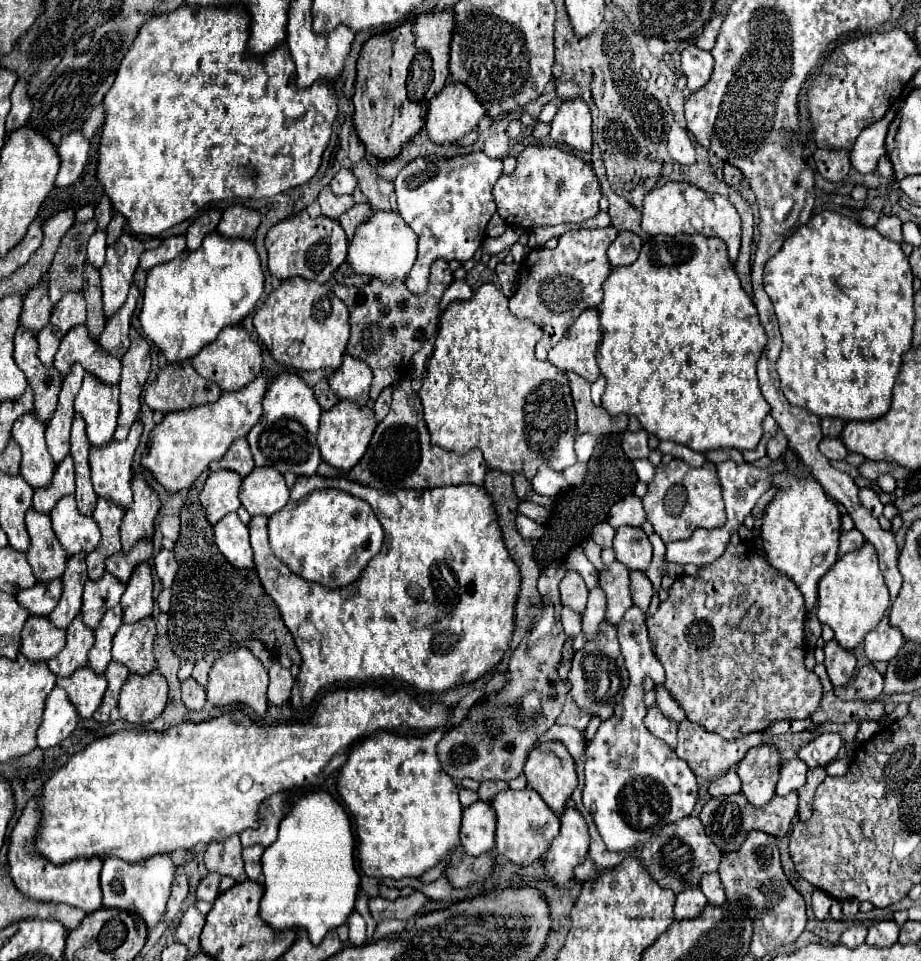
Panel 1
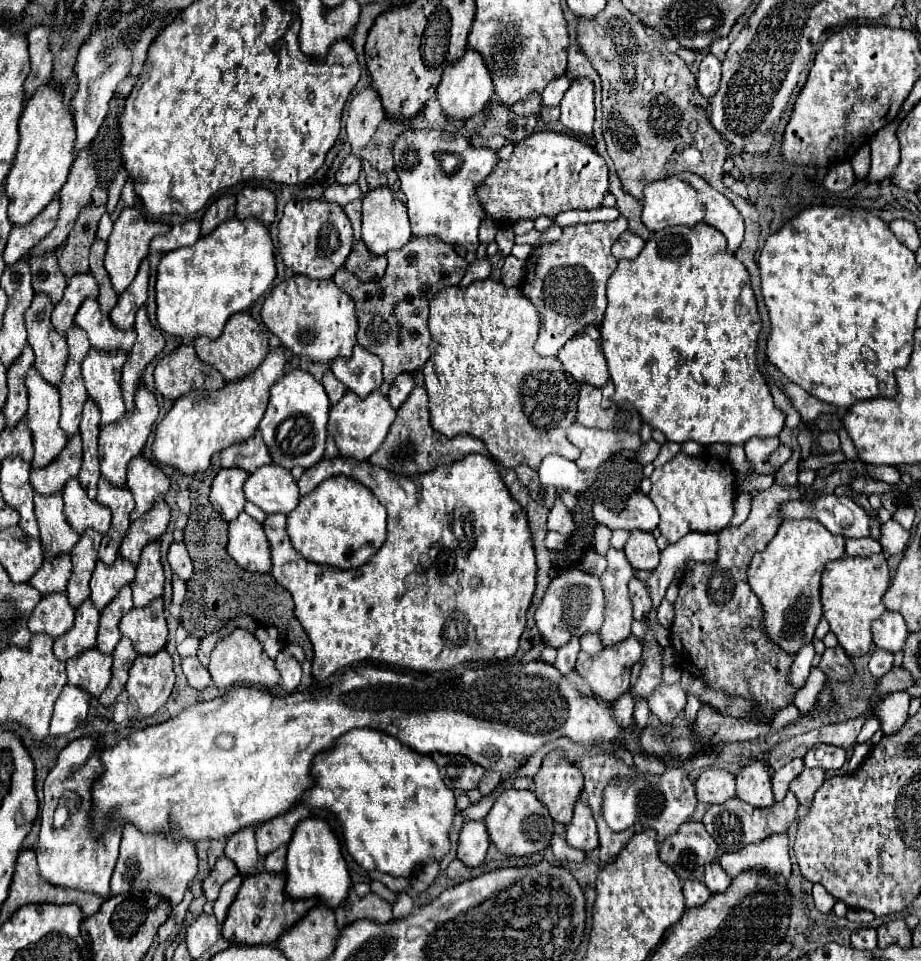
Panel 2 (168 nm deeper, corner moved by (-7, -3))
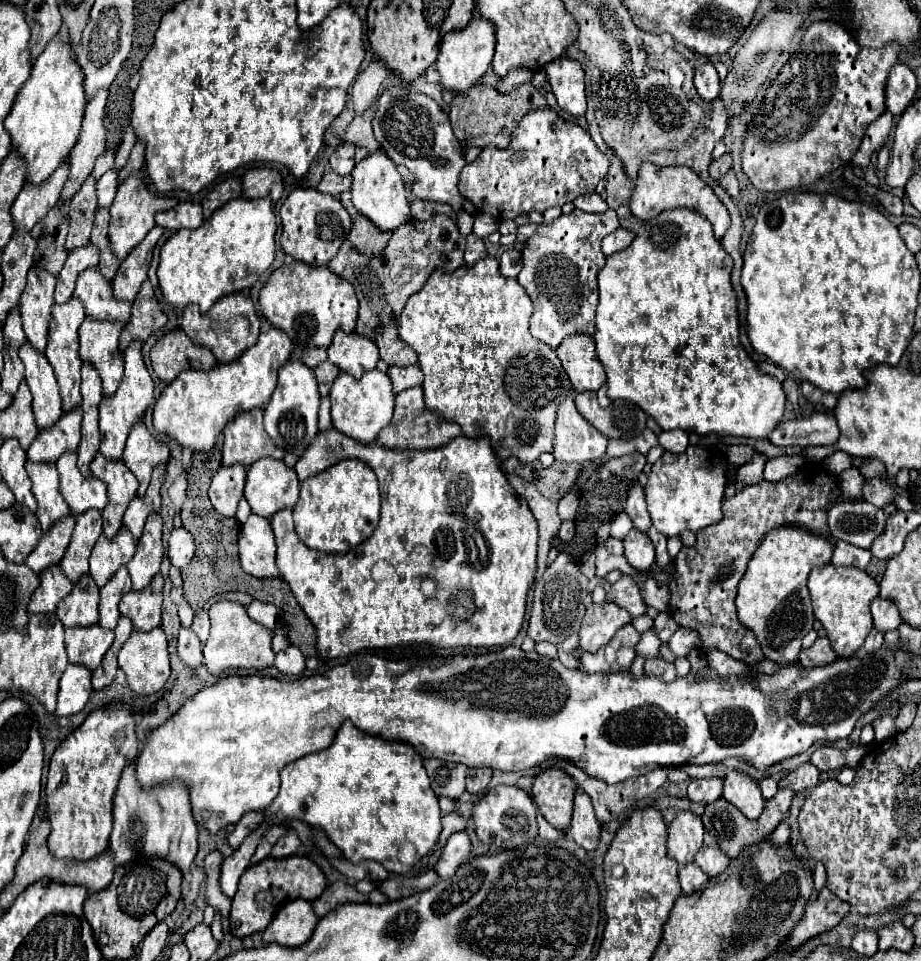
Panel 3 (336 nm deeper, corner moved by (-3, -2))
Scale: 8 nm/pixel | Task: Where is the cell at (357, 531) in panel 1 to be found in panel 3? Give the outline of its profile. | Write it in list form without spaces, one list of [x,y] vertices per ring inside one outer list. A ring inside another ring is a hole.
[[[343,459],[333,467],[321,471],[321,475],[311,475],[301,483],[299,501],[293,509],[295,529],[299,533],[299,539],[311,549],[325,551],[325,553],[347,553],[355,549],[377,527],[379,509],[381,509],[379,503],[381,503],[381,495],[379,495],[377,475],[373,473],[373,469],[359,459]]]

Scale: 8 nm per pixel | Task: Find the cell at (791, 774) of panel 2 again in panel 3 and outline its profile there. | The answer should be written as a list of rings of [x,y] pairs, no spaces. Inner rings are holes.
[[[765,777],[765,779],[759,783],[761,793],[763,793],[763,799],[771,799],[771,797],[775,797],[775,793],[777,793],[777,789],[779,789],[777,779],[779,779],[779,777]]]

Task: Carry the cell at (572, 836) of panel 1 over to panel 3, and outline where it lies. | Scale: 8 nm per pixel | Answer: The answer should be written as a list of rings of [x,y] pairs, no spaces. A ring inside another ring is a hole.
[[[577,789],[575,793],[575,807],[573,807],[573,821],[569,827],[569,835],[585,851],[593,851],[599,845],[601,825],[595,817],[593,803],[583,789]]]

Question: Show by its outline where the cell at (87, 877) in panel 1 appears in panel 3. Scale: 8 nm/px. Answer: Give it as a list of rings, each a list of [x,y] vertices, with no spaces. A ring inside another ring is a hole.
[[[111,701],[89,713],[55,749],[47,777],[47,815],[51,821],[49,851],[57,859],[87,861],[109,847],[111,807],[123,767],[139,753],[135,719],[125,703]]]

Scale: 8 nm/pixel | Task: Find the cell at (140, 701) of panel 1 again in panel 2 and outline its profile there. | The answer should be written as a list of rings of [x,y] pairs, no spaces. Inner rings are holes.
[[[161,650],[155,656],[137,656],[125,690],[143,716],[153,716],[171,696],[173,684],[173,660]]]

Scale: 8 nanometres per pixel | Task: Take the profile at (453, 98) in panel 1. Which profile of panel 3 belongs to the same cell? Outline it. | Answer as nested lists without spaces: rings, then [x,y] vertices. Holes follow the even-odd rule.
[[[473,15],[467,27],[443,35],[441,51],[437,57],[437,69],[441,73],[443,89],[451,89],[457,93],[457,91],[467,91],[469,87],[479,83],[487,67],[491,65],[493,51],[495,51],[495,25],[481,15]]]

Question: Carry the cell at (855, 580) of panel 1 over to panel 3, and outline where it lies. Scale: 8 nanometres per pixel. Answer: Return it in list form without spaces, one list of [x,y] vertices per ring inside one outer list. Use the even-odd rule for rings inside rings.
[[[829,563],[823,567],[815,567],[809,573],[807,587],[809,587],[813,613],[827,631],[827,639],[831,641],[835,653],[839,657],[847,657],[859,651],[867,633],[873,627],[869,603],[879,595],[877,581],[857,567],[835,567]]]

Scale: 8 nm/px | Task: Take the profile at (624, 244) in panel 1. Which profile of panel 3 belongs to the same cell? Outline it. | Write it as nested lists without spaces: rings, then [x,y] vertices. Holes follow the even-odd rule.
[[[619,227],[617,231],[613,231],[613,233],[609,233],[609,235],[603,237],[603,241],[601,241],[601,251],[603,251],[607,257],[613,255],[613,253],[617,253],[617,251],[623,251],[625,247],[631,245],[633,237],[635,237],[635,235],[633,235],[631,231]]]

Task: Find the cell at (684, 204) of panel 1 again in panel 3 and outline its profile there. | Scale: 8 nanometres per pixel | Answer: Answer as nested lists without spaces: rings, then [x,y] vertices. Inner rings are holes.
[[[643,163],[639,167],[637,183],[635,183],[631,199],[629,199],[631,213],[637,219],[647,221],[647,219],[653,219],[655,215],[659,215],[661,211],[675,209],[675,207],[685,207],[685,209],[697,211],[703,217],[707,217],[713,223],[715,239],[721,239],[725,235],[725,229],[729,227],[729,211],[727,211],[727,207],[723,207],[723,203],[719,203],[717,195],[711,191],[711,187],[707,183],[703,183],[691,167],[685,167],[685,165],[657,167],[653,163]]]

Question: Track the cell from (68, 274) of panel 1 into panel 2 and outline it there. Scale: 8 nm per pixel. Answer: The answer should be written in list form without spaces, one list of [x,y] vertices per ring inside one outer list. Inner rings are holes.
[[[89,204],[87,208],[83,208],[83,214],[75,222],[71,236],[67,238],[67,242],[59,254],[59,268],[67,280],[77,276],[77,274],[87,274],[89,248],[95,242],[97,224],[99,224],[103,214],[105,214],[105,206]]]

